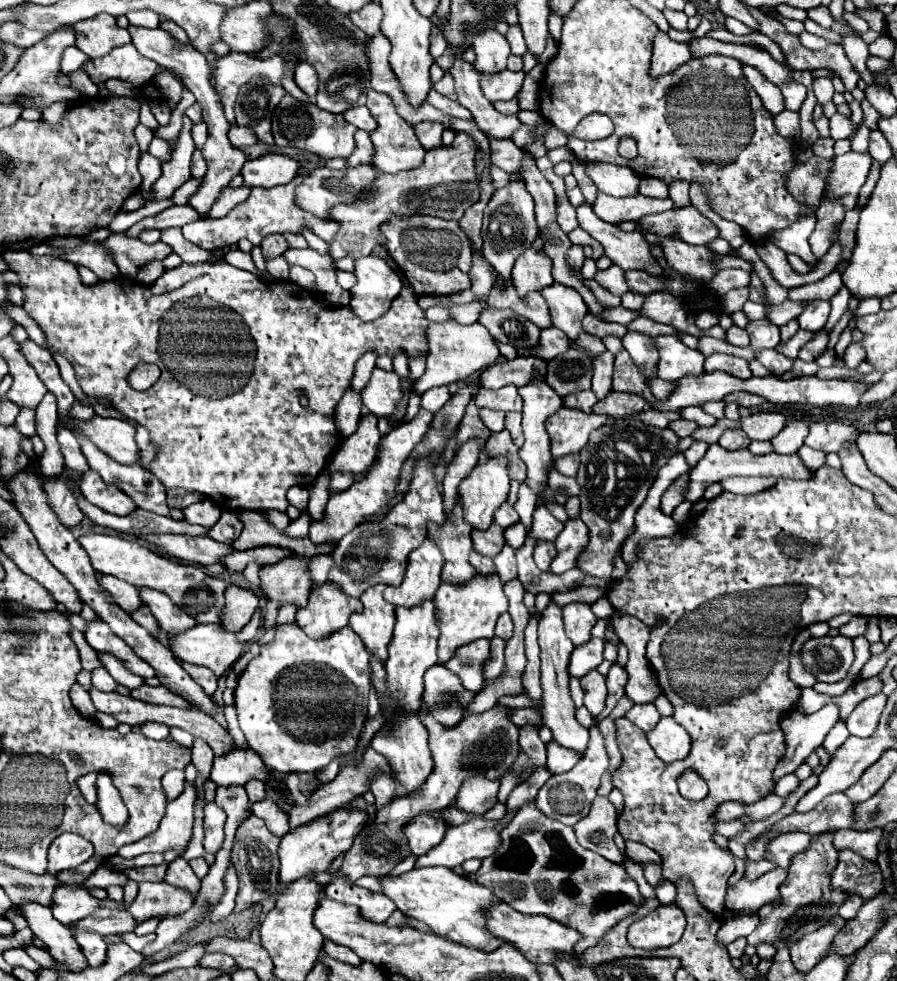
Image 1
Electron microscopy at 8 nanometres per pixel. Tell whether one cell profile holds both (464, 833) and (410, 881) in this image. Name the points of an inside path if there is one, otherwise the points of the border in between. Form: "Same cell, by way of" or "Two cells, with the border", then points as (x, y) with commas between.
Two cells, with the border (416, 867), (424, 868), (444, 866), (445, 868), (453, 869)

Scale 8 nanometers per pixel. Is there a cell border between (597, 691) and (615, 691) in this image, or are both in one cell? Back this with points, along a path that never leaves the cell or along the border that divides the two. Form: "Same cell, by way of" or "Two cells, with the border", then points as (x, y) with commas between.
Two cells, with the border (594, 719), (597, 719), (597, 716), (601, 714), (606, 704), (606, 699), (608, 696), (606, 677)

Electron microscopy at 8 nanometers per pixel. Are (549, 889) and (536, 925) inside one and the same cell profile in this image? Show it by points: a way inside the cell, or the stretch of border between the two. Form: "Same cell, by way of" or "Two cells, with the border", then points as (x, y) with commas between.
Two cells, with the border (503, 901), (512, 906), (517, 912), (528, 915), (548, 916), (577, 931)

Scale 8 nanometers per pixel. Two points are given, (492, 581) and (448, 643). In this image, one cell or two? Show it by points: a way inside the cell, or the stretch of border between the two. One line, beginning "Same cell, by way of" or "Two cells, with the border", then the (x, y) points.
Same cell, by way of (469, 604)

